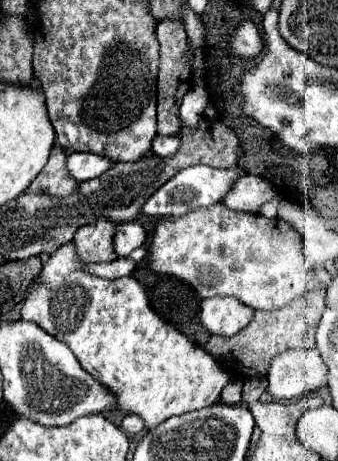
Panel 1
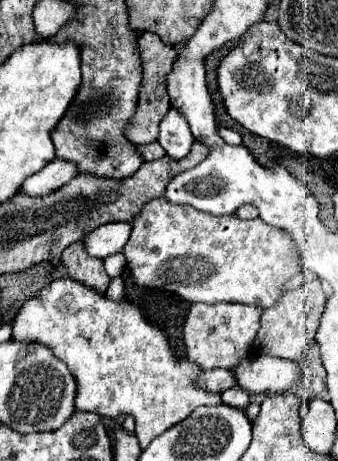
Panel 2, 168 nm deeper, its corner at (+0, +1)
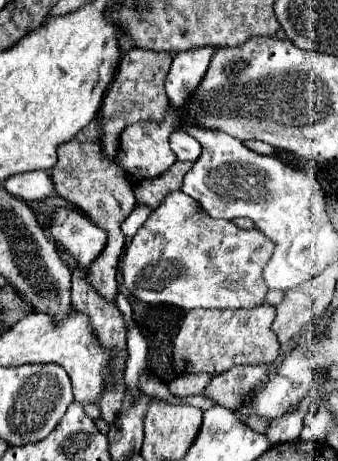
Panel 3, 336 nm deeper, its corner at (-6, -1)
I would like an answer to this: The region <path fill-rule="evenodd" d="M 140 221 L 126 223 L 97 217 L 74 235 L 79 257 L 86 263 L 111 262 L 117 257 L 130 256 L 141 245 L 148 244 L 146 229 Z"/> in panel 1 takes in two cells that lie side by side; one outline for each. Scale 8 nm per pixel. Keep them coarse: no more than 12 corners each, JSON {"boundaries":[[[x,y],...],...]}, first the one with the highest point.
{"boundaries":[[[97,217],[74,235],[86,263],[117,259],[113,238],[121,222]],[[140,221],[121,222],[113,238],[119,257],[148,244]]]}

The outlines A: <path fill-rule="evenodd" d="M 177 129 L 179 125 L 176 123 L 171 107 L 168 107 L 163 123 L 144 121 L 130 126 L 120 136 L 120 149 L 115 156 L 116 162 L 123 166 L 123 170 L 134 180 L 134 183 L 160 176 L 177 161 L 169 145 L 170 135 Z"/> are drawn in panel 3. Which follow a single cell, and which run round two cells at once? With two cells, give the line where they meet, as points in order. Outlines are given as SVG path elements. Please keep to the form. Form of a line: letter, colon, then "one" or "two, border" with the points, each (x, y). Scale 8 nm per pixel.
A: one

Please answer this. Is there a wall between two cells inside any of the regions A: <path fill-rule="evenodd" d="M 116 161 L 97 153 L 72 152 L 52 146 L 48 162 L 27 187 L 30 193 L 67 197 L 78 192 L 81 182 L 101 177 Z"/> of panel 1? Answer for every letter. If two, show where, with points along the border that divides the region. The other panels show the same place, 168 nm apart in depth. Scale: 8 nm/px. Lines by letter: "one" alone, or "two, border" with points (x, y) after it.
A: two, border (69, 154), (66, 159), (67, 170), (81, 181)

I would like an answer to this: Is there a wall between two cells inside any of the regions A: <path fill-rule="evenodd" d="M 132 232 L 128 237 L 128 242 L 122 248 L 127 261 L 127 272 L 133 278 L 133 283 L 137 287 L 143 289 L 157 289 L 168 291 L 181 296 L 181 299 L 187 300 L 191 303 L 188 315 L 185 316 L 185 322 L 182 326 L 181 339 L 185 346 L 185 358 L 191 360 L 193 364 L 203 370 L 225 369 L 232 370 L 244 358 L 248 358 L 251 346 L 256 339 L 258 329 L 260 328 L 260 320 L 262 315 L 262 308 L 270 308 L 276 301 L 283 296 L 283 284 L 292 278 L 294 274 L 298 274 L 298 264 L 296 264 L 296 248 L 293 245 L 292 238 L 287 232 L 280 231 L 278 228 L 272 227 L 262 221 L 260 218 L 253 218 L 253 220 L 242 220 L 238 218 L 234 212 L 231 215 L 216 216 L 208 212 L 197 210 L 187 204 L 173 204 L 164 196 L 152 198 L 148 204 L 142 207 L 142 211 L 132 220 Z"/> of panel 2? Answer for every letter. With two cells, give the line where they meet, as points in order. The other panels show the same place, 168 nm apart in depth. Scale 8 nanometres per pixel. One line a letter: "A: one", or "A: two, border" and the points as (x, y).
A: two, border (191, 304), (194, 302), (211, 304), (227, 301), (258, 305), (261, 308)

